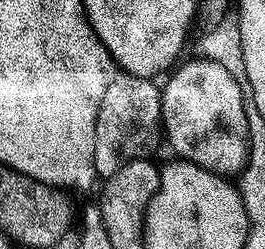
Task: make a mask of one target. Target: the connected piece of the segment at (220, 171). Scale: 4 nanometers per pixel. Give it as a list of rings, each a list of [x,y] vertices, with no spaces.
[[[195,57],[184,67],[176,66],[169,78],[171,80],[161,87],[165,96],[163,130],[175,155],[217,175],[227,177],[242,172],[247,166],[249,140],[245,105],[237,81],[233,81],[221,65],[202,57]]]

